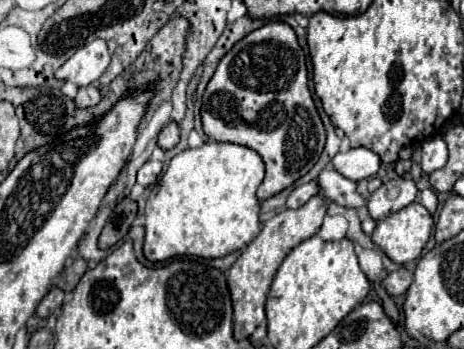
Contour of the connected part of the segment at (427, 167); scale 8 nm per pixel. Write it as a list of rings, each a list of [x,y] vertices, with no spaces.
[[[435,136],[431,140],[425,140],[421,146],[421,168],[423,172],[431,174],[439,168],[443,168],[447,162],[447,144],[441,136]]]

